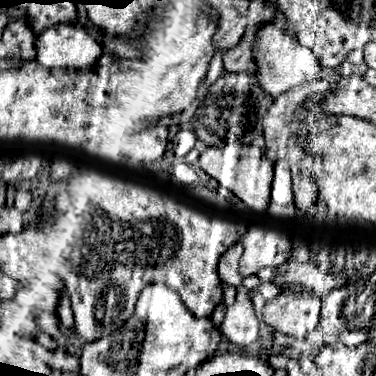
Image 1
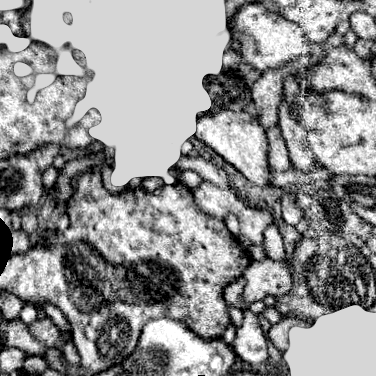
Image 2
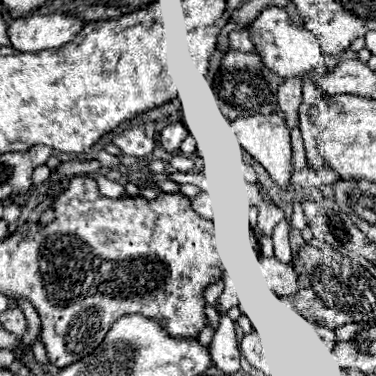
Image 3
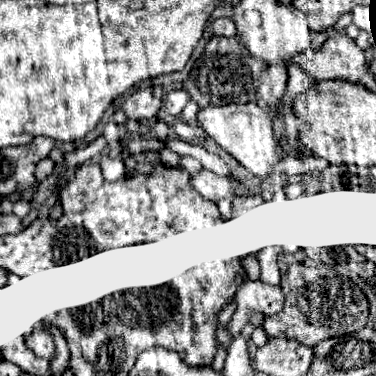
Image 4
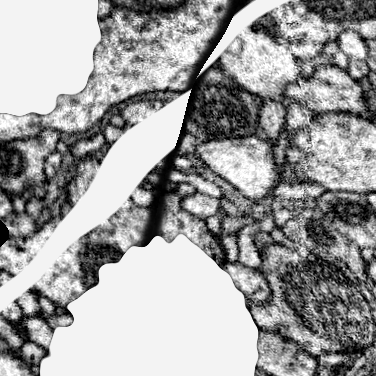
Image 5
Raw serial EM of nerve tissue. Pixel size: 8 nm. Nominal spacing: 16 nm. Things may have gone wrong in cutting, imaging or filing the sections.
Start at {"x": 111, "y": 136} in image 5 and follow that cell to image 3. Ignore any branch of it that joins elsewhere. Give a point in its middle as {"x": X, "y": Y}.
{"x": 107, "y": 160}

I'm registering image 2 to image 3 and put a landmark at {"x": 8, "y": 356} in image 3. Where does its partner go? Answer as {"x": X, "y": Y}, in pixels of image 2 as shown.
{"x": 40, "y": 364}

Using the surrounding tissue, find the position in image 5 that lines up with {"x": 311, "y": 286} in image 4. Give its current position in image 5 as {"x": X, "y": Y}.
{"x": 298, "y": 276}

